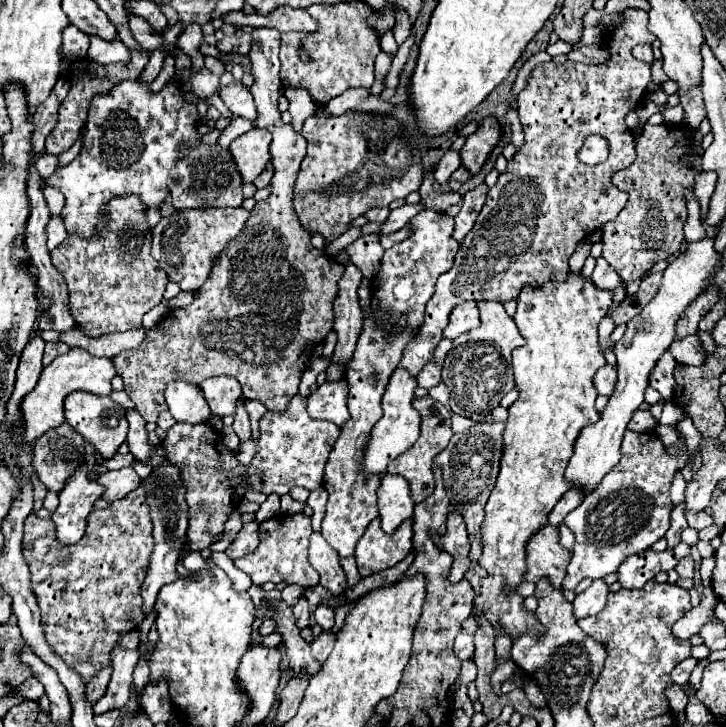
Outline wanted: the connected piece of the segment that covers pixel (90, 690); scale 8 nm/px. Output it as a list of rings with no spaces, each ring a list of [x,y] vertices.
[[[104,667],[100,673],[96,673],[96,677],[92,677],[92,681],[86,687],[86,695],[88,695],[90,703],[96,703],[102,697],[102,693],[108,687],[110,675],[112,675],[112,667]]]

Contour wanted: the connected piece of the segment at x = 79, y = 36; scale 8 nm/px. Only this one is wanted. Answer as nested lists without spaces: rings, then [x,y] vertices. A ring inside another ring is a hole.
[[[66,27],[64,29],[64,45],[62,45],[62,55],[70,61],[74,59],[84,59],[88,51],[88,35],[82,33],[76,27]]]

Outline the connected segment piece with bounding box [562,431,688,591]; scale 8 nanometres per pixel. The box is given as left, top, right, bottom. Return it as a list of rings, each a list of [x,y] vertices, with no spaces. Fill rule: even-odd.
[[[624,433],[620,463],[614,465],[604,481],[600,481],[600,485],[586,495],[580,507],[564,517],[564,525],[576,537],[574,557],[562,583],[564,589],[574,591],[576,585],[586,577],[602,579],[614,573],[626,557],[652,547],[664,537],[672,511],[670,485],[674,473],[680,471],[686,461],[686,443],[682,443],[680,457],[672,457],[656,433]]]

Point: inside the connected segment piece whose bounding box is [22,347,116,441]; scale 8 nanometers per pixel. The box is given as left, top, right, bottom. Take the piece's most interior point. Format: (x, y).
(43, 408)

